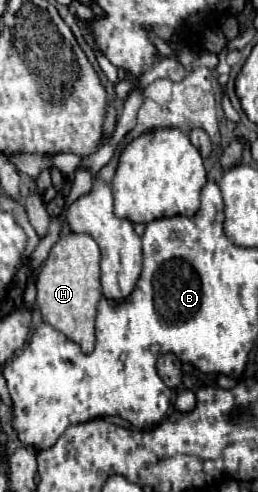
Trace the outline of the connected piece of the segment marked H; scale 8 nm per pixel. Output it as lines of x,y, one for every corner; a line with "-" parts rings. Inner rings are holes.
89,234
59,236
37,274
37,306
43,314
43,322
61,330
67,338
89,352
95,346
95,306
99,298
99,246

